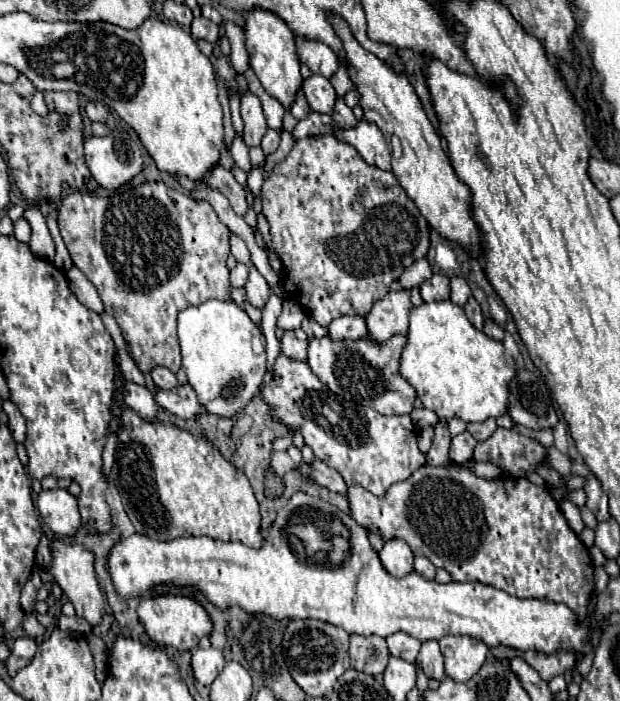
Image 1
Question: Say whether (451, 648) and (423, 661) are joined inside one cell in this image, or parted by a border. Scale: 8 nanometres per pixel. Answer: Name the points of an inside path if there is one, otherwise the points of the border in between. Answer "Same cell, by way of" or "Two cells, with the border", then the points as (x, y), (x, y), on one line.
Two cells, with the border (438, 640), (445, 665), (445, 676)

